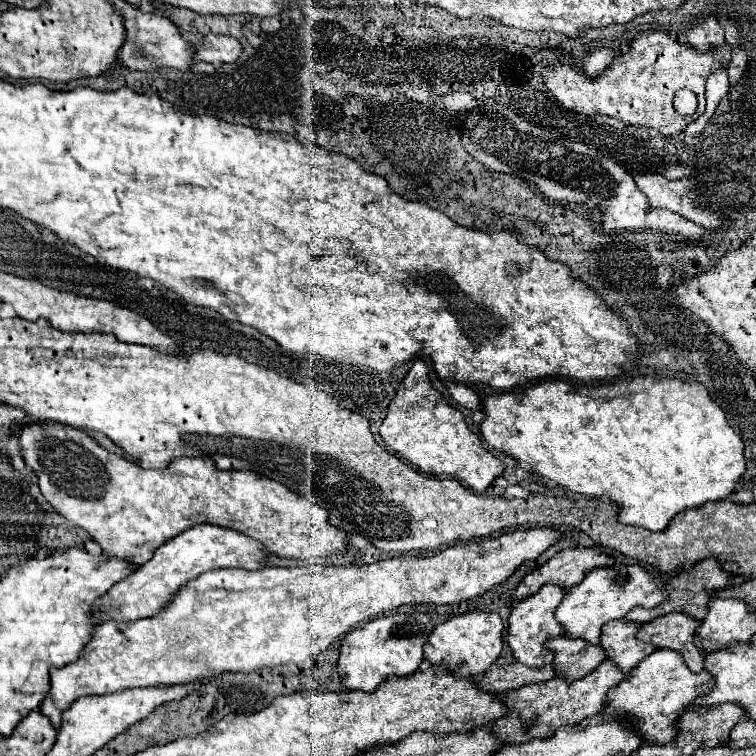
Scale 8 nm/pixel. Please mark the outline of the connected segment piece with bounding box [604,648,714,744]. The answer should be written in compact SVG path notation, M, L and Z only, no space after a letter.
M656 650L654 654L646 656L630 674L628 680L620 682L616 688L608 692L610 704L604 708L604 712L618 712L624 714L628 720L642 722L636 724L640 728L644 742L648 744L664 744L676 736L676 718L684 714L684 710L690 710L694 700L698 696L706 696L714 688L714 676L706 670L700 674L694 674L686 664L684 658L678 652L672 650Z

